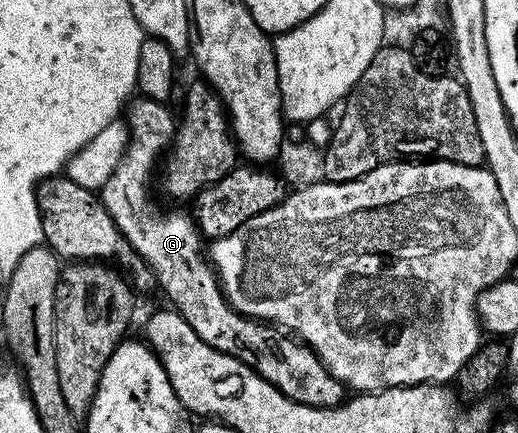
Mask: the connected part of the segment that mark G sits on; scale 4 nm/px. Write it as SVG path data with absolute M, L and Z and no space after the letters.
M144 95L138 98L138 101L130 100L127 105L129 145L125 155L99 190L103 207L117 224L118 231L133 252L153 270L159 289L161 285L162 291L169 296L168 304L208 346L254 366L261 377L296 402L321 408L342 404L344 385L331 376L308 345L295 339L279 338L274 326L246 317L229 304L203 252L203 245L201 249L201 230L192 216L181 209L173 209L169 214L157 214L149 198L148 185L163 151L170 148L175 132L175 117L169 114L168 104L153 101Z

